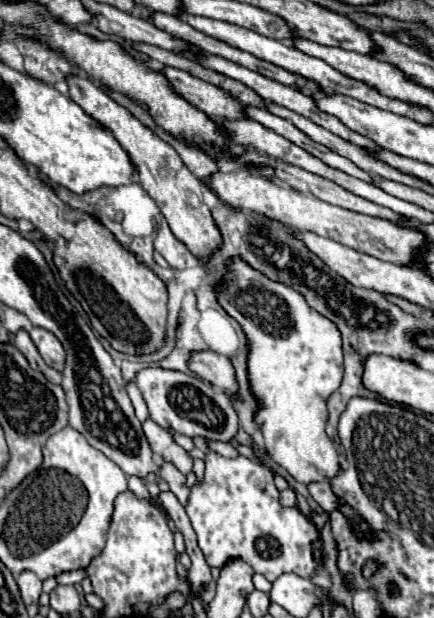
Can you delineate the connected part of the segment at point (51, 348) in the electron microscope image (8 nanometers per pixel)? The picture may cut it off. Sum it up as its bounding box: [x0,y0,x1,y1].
[30,328,66,372]

